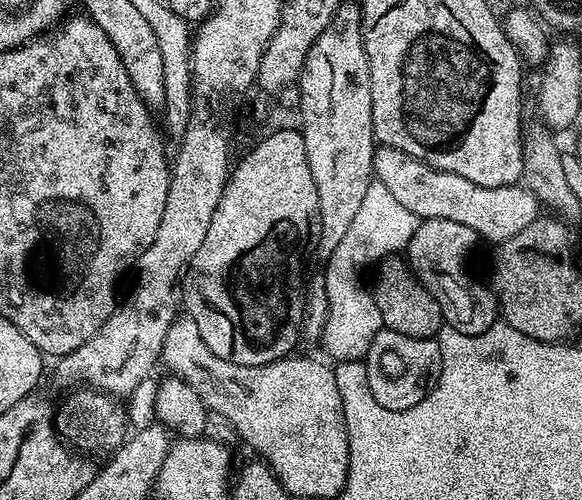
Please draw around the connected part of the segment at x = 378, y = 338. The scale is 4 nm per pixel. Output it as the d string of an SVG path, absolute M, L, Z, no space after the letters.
M381 327L380 332L374 334L374 342L363 362L374 402L378 402L380 408L395 412L410 410L410 406L418 406L438 382L442 370L440 342L436 338L406 338L406 334Z

